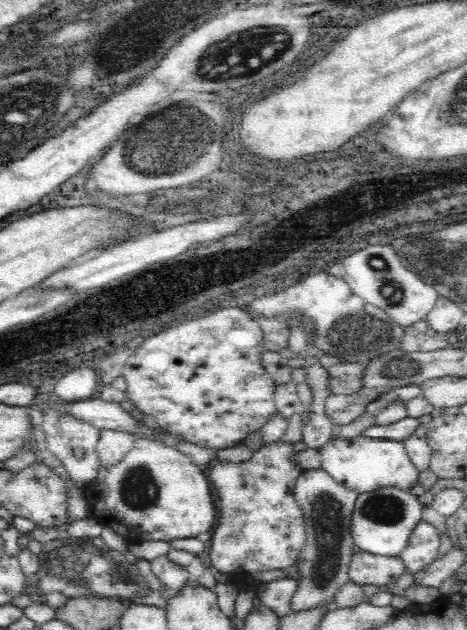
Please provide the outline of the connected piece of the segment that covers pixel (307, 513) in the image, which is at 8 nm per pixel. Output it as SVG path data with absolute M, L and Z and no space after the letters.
M305 470L296 482L294 488L294 499L298 501L298 505L304 511L304 521L306 521L306 542L304 548L301 550L297 562L300 562L298 571L304 578L298 581L298 590L292 597L292 610L298 612L300 610L308 610L314 608L322 602L332 602L335 594L344 584L348 584L349 580L349 567L351 558L353 557L352 546L352 533L350 532L351 519L353 509L358 497L358 492L346 488L346 486L334 481L326 470Z

